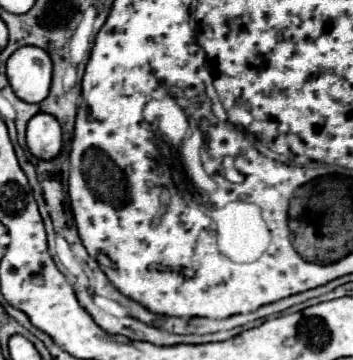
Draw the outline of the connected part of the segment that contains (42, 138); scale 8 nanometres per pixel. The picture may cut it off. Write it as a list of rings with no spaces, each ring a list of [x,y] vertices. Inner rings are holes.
[[[38,114],[28,122],[26,144],[38,160],[52,160],[62,150],[62,128],[50,114]]]

